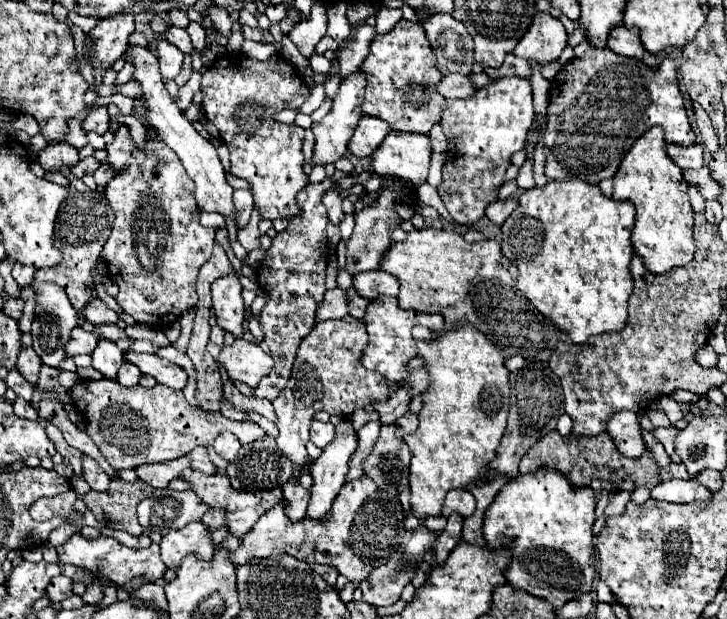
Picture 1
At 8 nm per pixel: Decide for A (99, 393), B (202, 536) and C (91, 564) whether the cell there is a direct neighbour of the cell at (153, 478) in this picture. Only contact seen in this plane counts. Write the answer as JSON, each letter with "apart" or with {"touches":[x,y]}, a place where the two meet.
{"A":{"touches":[160,462]},"B":"apart","C":"apart"}

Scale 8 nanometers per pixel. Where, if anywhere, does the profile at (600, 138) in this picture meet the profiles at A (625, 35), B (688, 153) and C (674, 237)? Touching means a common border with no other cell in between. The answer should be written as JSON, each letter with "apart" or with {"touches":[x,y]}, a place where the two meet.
{"A":{"touches":[634,58]},"B":{"touches":[681,145]},"C":{"touches":[637,139]}}

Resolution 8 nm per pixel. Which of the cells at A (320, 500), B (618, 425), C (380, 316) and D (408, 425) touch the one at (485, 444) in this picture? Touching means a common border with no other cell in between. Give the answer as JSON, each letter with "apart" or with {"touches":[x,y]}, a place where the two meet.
{"A":"apart","B":"apart","C":{"touches":[416,348]},"D":{"touches":[417,423]}}

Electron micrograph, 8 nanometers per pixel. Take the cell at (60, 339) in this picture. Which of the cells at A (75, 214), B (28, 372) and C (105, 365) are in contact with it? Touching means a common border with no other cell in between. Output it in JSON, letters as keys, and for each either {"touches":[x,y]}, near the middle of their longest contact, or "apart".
{"A":{"touches":[63,290]},"B":{"touches":[37,354]},"C":"apart"}

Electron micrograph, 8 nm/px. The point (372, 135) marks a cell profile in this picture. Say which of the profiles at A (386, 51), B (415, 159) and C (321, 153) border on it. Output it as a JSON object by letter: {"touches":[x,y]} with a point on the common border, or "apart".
{"A":{"touches":[379,119]},"B":{"touches":[381,143]},"C":{"touches":[353,133]}}

